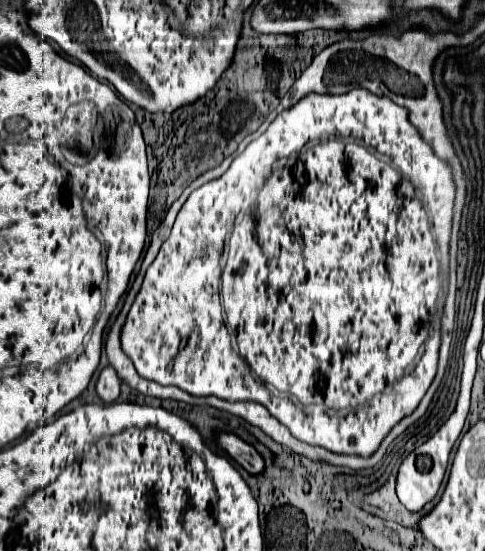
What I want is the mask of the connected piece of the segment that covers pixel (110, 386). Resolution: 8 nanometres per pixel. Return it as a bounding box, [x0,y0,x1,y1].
[96,367,120,403]

